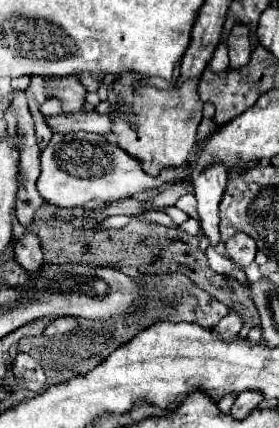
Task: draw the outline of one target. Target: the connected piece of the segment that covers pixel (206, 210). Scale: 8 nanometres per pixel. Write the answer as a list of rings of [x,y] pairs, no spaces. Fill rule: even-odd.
[[[214,164],[214,168],[206,168],[206,172],[196,176],[192,182],[194,192],[196,192],[196,200],[198,200],[198,214],[200,214],[202,230],[208,236],[210,244],[216,248],[220,244],[218,204],[224,196],[226,180],[228,180],[226,168],[222,168],[220,164]]]

